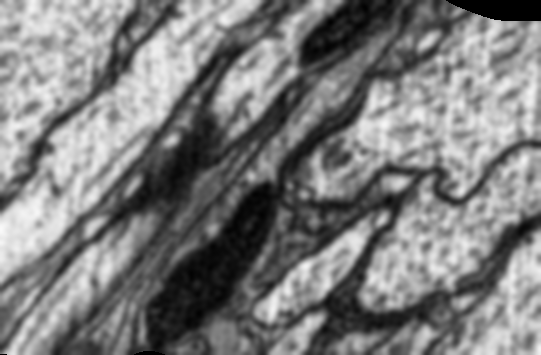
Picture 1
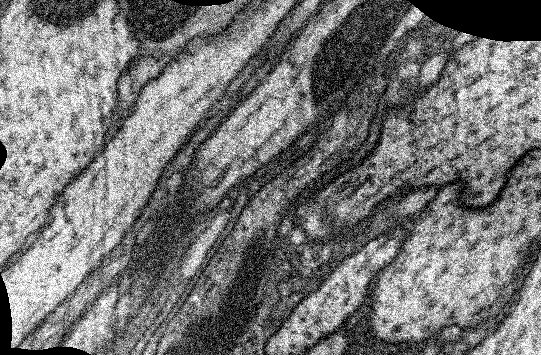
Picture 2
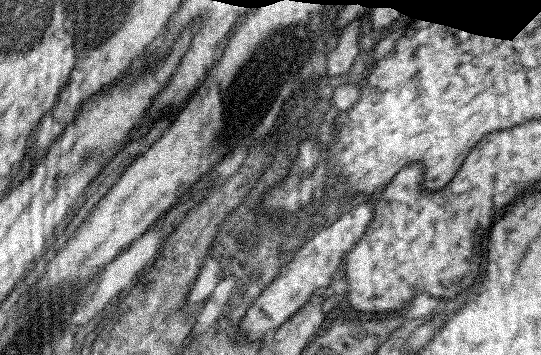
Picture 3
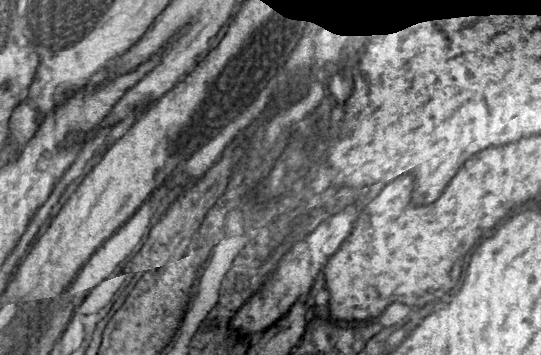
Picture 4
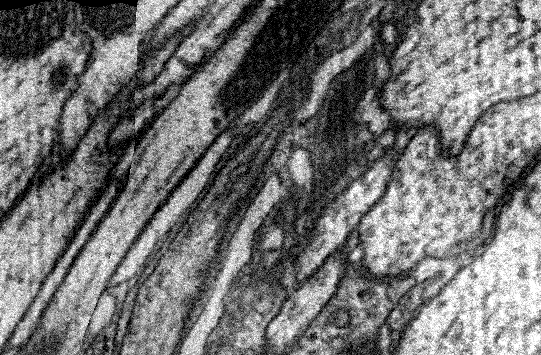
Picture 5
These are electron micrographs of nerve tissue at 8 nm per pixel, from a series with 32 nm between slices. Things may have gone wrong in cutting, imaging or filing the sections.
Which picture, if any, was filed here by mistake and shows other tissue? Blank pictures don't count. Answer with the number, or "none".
none

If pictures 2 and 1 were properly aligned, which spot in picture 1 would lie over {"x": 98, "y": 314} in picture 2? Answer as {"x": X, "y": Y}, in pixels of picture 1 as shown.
{"x": 81, "y": 268}

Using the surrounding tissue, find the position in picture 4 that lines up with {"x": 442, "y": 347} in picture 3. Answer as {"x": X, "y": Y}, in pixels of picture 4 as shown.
{"x": 410, "y": 354}

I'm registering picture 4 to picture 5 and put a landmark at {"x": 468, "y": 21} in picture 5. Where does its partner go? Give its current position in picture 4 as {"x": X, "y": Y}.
{"x": 417, "y": 75}

